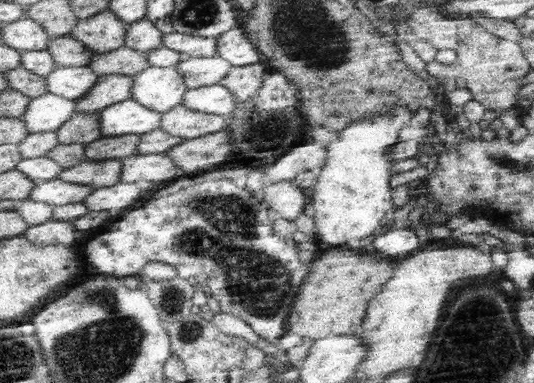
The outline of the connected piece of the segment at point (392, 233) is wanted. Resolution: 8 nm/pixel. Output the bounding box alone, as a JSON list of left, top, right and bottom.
[372,227,420,260]

